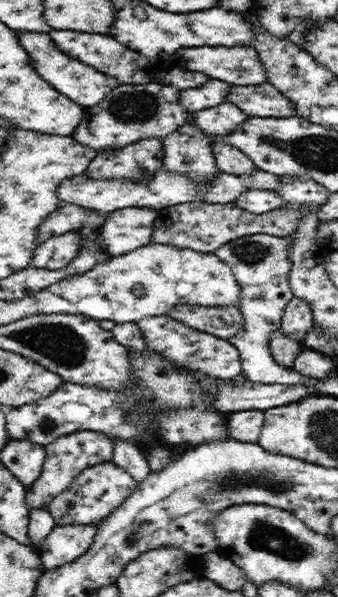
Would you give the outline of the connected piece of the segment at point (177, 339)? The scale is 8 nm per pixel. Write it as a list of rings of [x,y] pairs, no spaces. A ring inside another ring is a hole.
[[[164,315],[140,318],[132,324],[135,324],[134,328],[138,329],[139,336],[142,337],[142,341],[148,349],[160,353],[180,369],[204,375],[208,379],[228,379],[242,375],[239,350],[226,339],[191,329],[182,325],[182,322],[171,320]]]

